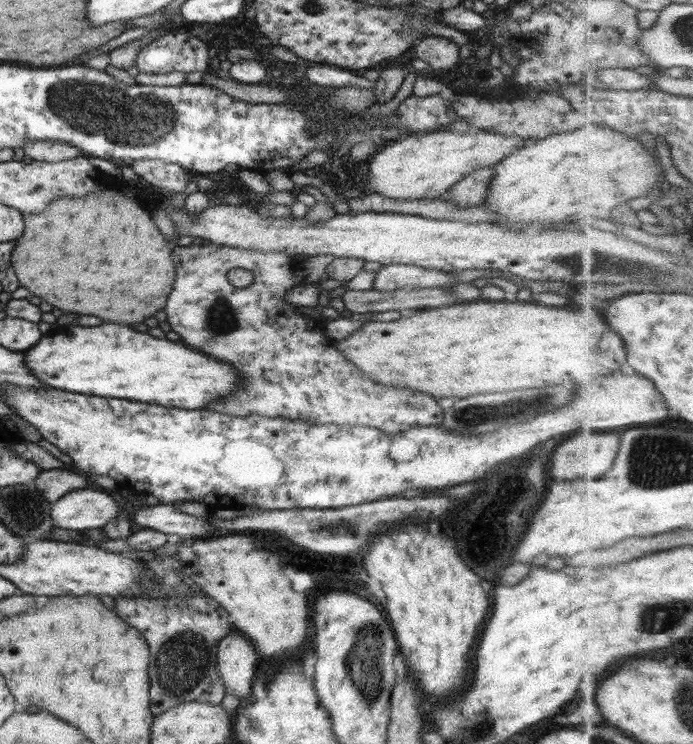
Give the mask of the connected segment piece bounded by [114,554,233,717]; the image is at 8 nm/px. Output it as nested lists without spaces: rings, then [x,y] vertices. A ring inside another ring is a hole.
[[[160,556],[152,560],[142,560],[150,569],[148,575],[161,584],[156,590],[158,598],[128,596],[116,598],[114,610],[130,626],[134,626],[148,643],[150,649],[150,668],[148,674],[150,710],[156,717],[180,702],[198,700],[208,704],[220,704],[225,695],[224,682],[218,670],[218,644],[228,632],[233,630],[228,622],[228,612],[208,594],[201,596],[183,583],[182,564],[178,556]]]

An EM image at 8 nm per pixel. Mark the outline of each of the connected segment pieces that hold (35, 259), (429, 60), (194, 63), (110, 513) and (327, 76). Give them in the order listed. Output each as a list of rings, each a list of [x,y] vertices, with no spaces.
[[[104,194],[94,198],[56,198],[44,214],[24,214],[24,236],[15,240],[11,263],[21,286],[44,302],[74,314],[92,314],[106,322],[138,324],[152,318],[166,306],[172,292],[176,266],[172,262],[172,248],[160,234],[150,214],[130,194]]]
[[[426,36],[414,46],[416,58],[420,58],[432,68],[448,69],[459,62],[460,47],[442,36]]]
[[[179,31],[146,42],[138,53],[135,65],[139,72],[193,72],[197,77],[208,72],[208,57],[206,42]]]
[[[100,488],[68,492],[50,509],[54,527],[68,530],[103,529],[120,516],[119,503]]]
[[[313,63],[306,68],[306,78],[314,84],[319,84],[324,88],[342,88],[348,86],[358,86],[358,88],[372,88],[374,82],[363,76],[352,74],[348,69],[332,65],[320,65]]]

